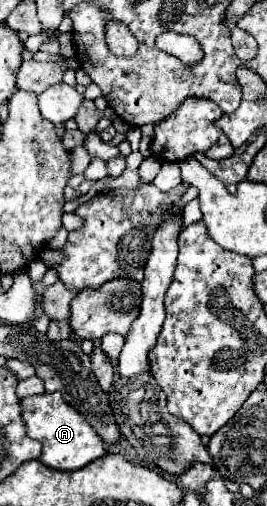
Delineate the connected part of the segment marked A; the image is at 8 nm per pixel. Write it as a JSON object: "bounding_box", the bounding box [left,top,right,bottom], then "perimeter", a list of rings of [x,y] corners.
{"bounding_box":[21,392,105,470],"perimeter":[[[43,392],[37,396],[27,396],[21,400],[23,420],[27,428],[27,436],[39,440],[43,444],[43,452],[39,460],[53,470],[79,470],[89,462],[101,458],[105,454],[105,444],[95,434],[95,430],[81,418],[73,406],[69,406],[59,392]]]}

